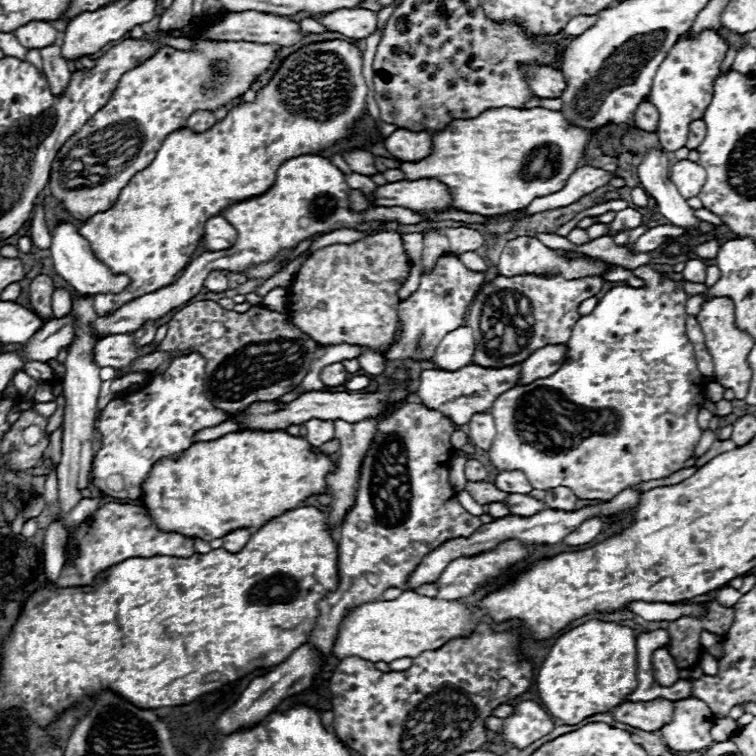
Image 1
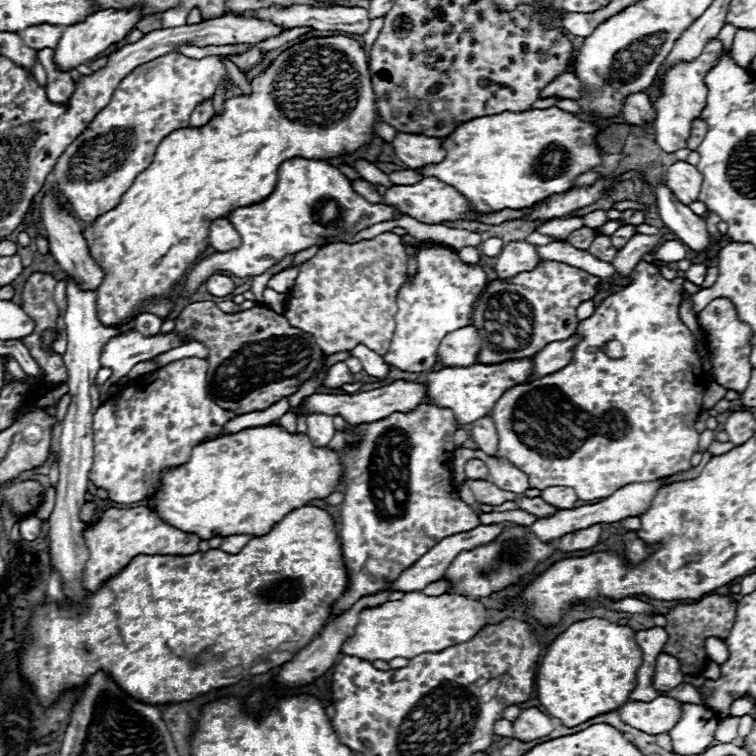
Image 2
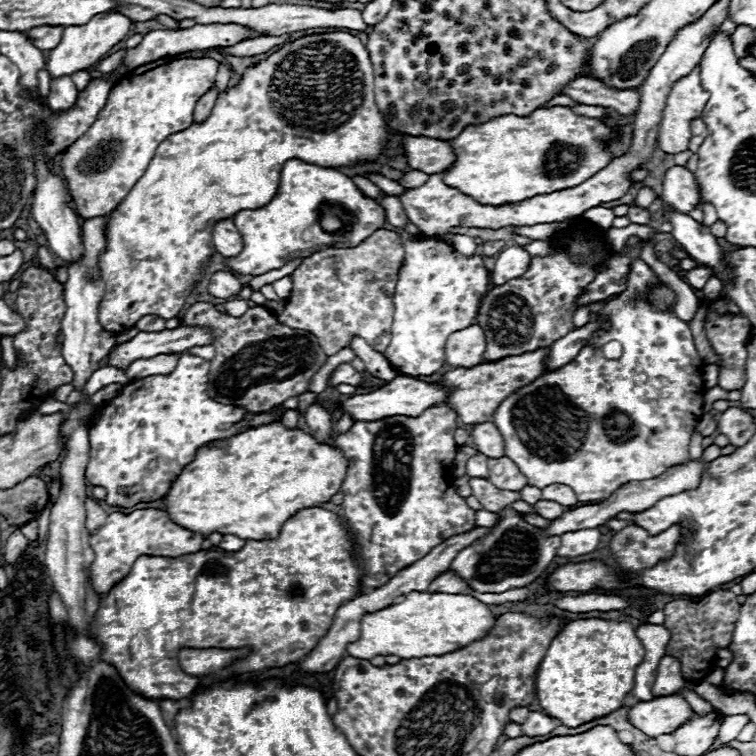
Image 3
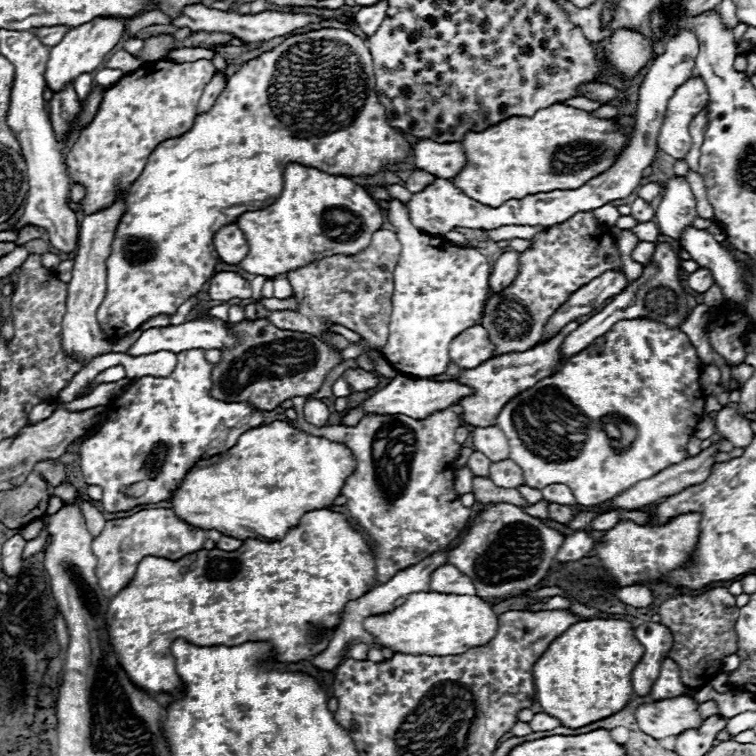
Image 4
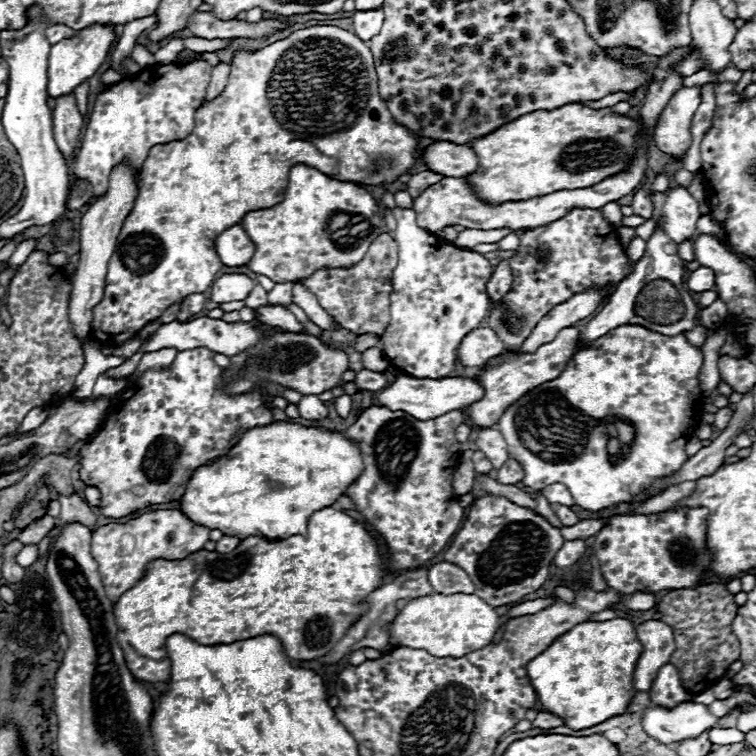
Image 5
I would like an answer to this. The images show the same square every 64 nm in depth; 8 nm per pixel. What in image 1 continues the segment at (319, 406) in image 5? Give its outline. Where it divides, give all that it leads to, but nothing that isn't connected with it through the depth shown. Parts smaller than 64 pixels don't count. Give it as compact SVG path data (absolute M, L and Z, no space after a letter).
M310 418L306 422L306 440L312 446L322 446L324 442L334 438L334 422L332 420L320 420L320 418Z

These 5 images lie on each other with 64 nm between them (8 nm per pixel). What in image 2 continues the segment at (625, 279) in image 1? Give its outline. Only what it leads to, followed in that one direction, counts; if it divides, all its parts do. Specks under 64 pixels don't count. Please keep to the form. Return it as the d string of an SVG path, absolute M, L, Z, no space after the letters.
M550 242L546 246L538 246L538 256L542 256L544 260L558 260L558 262L566 262L570 266L578 266L598 278L608 278L614 280L614 268L608 262L602 262L598 258L594 258L592 254L588 254L586 250L578 250L574 246L570 246L568 242Z

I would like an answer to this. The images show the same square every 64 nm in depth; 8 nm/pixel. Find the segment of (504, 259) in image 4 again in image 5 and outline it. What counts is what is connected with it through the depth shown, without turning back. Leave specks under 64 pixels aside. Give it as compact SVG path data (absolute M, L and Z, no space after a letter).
M504 260L496 266L492 278L488 280L486 292L488 292L492 302L502 302L506 292L510 292L510 286L512 286L512 272L510 272L510 266L508 266L508 260Z

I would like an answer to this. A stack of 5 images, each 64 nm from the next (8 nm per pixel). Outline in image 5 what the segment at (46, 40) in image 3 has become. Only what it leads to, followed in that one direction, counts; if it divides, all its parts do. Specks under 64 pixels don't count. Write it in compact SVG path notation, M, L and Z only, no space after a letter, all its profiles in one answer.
M54 24L54 26L48 26L46 28L46 36L48 36L48 42L50 44L56 44L64 38L70 38L70 36L76 36L76 30L64 26L64 24Z

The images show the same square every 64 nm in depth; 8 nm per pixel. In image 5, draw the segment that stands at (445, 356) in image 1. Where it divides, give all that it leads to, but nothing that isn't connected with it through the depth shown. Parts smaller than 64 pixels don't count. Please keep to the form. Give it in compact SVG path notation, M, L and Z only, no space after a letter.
M476 328L462 340L458 348L458 360L464 366L482 366L502 352L504 344L498 340L498 334L492 328Z

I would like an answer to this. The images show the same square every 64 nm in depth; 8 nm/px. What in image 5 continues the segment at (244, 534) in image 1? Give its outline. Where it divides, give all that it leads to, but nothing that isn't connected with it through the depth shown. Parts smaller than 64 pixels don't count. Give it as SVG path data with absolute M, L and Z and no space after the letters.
M222 536L222 538L216 542L216 552L220 552L220 554L232 552L238 544L240 544L240 538L236 538L236 536Z

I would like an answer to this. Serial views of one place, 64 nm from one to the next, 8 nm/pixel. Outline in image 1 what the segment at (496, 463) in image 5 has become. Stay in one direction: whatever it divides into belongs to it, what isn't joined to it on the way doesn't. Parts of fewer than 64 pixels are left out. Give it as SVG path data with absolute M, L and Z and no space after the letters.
M490 412L474 414L472 420L468 422L468 438L470 438L470 442L488 452L492 448L494 436L496 436L496 428L494 428L492 414Z

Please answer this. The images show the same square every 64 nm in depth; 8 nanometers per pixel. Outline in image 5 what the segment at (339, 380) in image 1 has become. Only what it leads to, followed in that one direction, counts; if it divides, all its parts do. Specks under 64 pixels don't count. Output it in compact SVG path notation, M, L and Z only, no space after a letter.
M362 370L356 374L354 378L356 386L362 390L372 390L372 392L380 392L382 388L386 388L390 384L390 376L380 374L380 372L372 372L372 370Z

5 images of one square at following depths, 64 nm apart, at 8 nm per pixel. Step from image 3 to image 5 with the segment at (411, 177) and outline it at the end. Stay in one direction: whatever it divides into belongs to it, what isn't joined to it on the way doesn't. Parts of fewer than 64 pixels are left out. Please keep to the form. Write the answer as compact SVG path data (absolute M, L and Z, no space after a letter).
M420 172L420 174L414 174L408 182L408 192L412 198L418 198L430 184L436 184L438 180L442 180L444 176L442 174L436 174L436 172Z

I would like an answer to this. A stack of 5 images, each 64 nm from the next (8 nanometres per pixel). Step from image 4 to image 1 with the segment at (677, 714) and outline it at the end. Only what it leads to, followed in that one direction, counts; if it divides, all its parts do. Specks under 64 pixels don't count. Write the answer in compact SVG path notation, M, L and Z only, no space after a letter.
M658 698L652 702L624 702L614 708L614 718L618 722L630 724L632 728L644 732L658 732L662 726L670 724L674 716L674 702Z

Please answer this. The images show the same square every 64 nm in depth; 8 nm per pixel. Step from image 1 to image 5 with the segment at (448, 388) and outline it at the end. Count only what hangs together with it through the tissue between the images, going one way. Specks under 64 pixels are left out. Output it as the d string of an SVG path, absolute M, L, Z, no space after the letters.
M568 326L568 328L562 328L552 342L540 346L534 354L522 354L518 358L506 356L502 362L500 362L500 356L490 360L488 366L492 366L492 368L482 370L476 376L476 380L484 386L486 394L482 400L474 402L466 410L470 420L484 428L494 426L498 422L498 418L502 416L502 412L506 412L506 408L510 404L514 404L514 400L518 400L518 396L524 396L526 392L530 392L530 388L536 388L538 384L544 384L546 380L554 380L554 376L558 376L558 372L562 372L562 368L566 368L566 360L570 360L570 356L574 356L574 352L578 352L578 348L584 348L584 346L580 346L578 338L580 338L580 330L574 326Z

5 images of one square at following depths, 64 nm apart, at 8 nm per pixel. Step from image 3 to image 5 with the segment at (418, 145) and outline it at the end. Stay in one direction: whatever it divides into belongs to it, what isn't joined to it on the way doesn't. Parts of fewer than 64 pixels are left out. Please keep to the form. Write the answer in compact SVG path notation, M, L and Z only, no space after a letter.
M454 142L430 144L424 150L422 160L424 164L428 164L432 172L440 172L444 176L454 176L454 178L474 174L480 168L476 152L470 146L462 146Z

